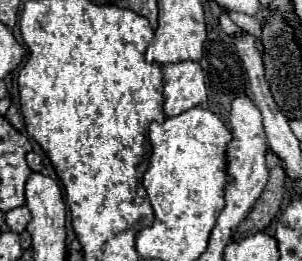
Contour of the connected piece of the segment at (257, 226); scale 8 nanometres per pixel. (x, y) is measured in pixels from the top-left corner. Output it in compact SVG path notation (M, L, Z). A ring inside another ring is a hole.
M268 152L266 154L266 166L270 170L270 178L268 178L268 186L262 192L262 196L258 198L256 206L252 208L252 212L248 214L248 218L238 226L236 234L232 236L234 242L252 236L256 232L262 232L270 226L272 218L276 216L276 212L280 210L282 204L282 196L284 196L284 182L286 182L286 174L282 168L282 160Z

